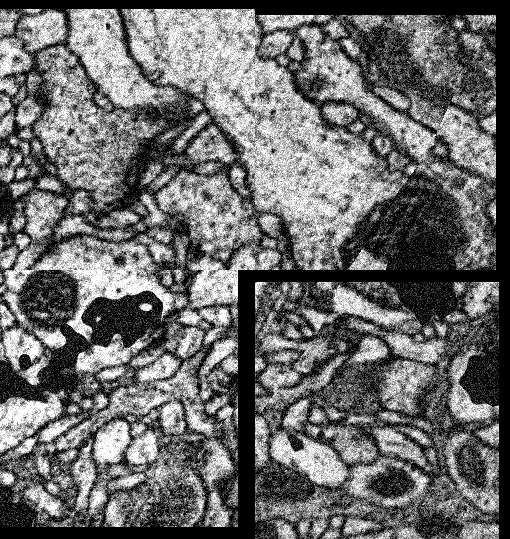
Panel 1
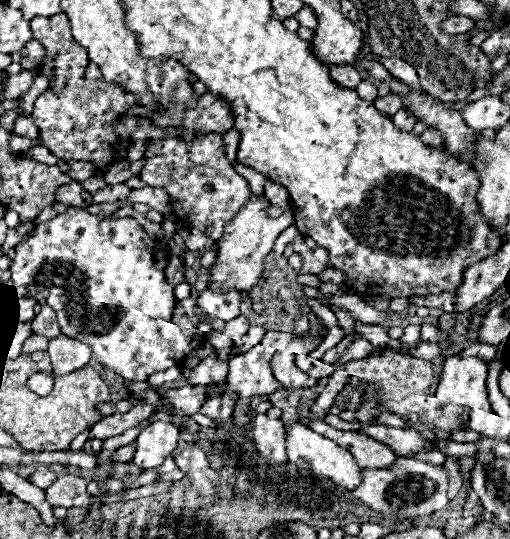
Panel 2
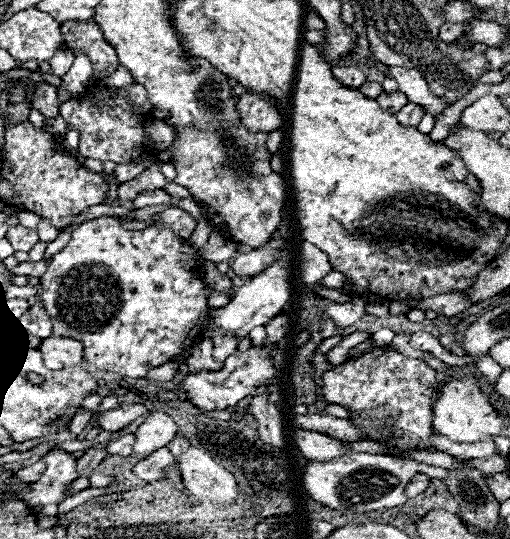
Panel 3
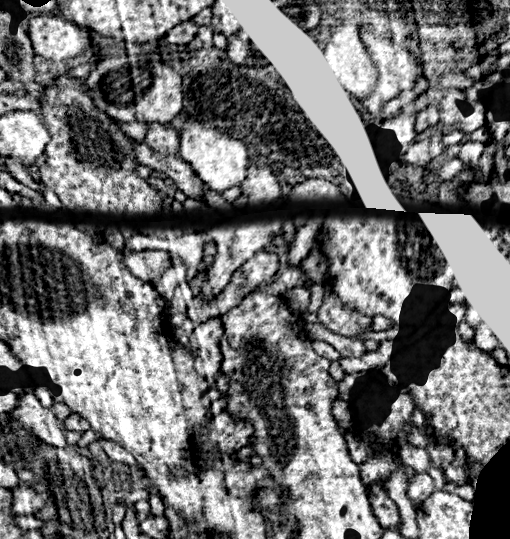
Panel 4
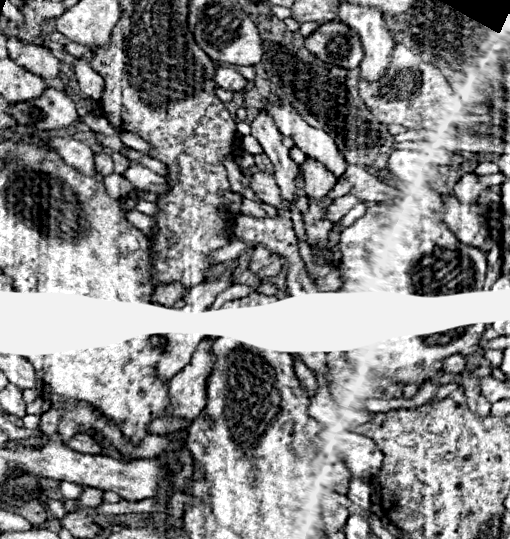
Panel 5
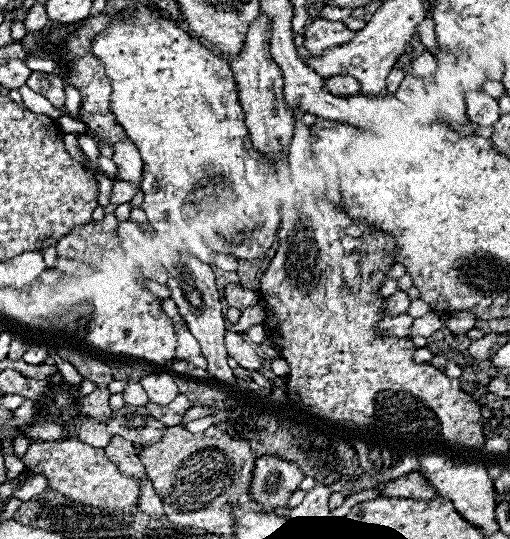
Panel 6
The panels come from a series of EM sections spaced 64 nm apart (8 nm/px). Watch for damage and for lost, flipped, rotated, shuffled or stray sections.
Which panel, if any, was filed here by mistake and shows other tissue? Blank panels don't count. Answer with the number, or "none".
none

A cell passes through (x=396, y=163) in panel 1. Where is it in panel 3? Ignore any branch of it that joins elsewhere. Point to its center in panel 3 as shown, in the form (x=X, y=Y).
(x=411, y=114)

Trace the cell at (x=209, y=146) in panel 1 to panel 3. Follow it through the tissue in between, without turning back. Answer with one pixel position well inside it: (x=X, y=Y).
(x=259, y=112)

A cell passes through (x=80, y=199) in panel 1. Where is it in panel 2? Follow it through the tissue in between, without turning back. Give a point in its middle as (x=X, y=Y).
(x=81, y=172)

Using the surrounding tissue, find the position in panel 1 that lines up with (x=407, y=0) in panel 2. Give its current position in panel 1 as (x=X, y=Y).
(x=402, y=32)

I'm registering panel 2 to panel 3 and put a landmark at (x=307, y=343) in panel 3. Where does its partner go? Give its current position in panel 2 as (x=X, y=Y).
(x=311, y=338)

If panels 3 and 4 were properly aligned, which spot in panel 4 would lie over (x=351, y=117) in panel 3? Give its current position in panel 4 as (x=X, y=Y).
(x=115, y=407)

